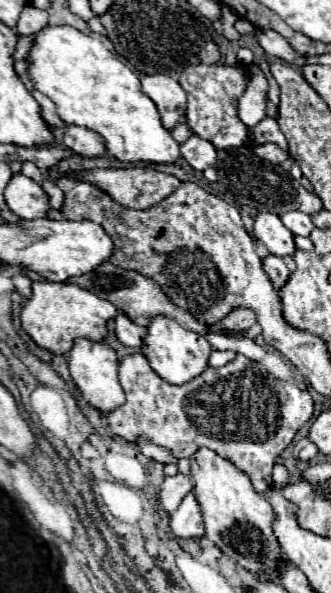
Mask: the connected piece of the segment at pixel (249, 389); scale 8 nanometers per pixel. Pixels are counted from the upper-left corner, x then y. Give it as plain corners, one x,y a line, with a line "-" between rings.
145,354
125,356
119,364
119,380
127,402
105,416
107,424
113,434
127,442
147,438
169,448
177,458
189,458
199,448
209,448
247,474
255,492
265,494
271,488
275,458
291,444
297,430
311,420
313,398
307,390
277,380
259,366
237,354
233,362
221,368
207,368
199,378
183,386
171,386
153,372

